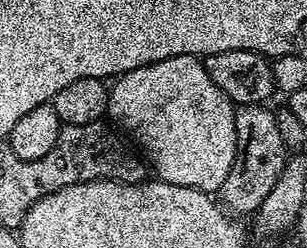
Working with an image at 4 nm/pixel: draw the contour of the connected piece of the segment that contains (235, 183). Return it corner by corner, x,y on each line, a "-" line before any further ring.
265,103
240,106
235,112
235,139
237,140
235,163
231,171
227,171
227,179
223,179
219,201
230,214
253,215
263,203
263,199
271,195
271,187
275,187
275,179
279,179
287,160
287,148
282,136
279,135
274,110

